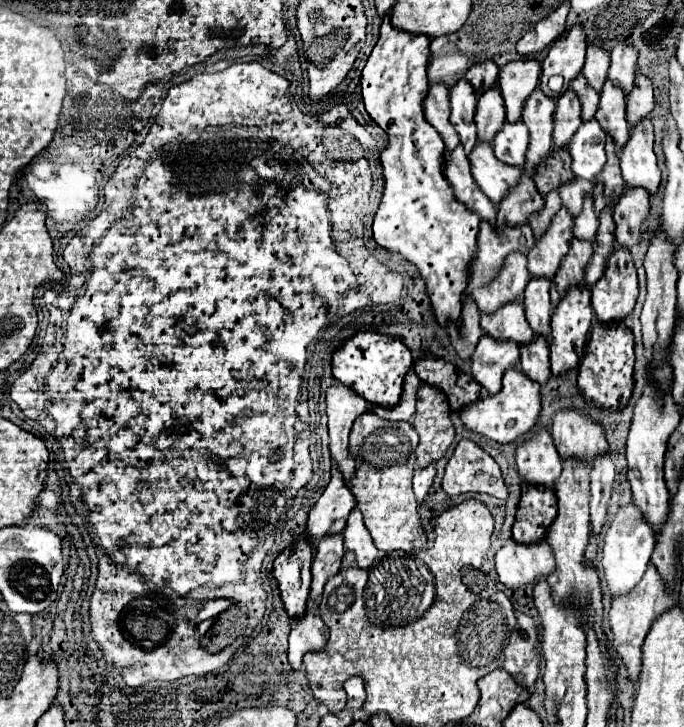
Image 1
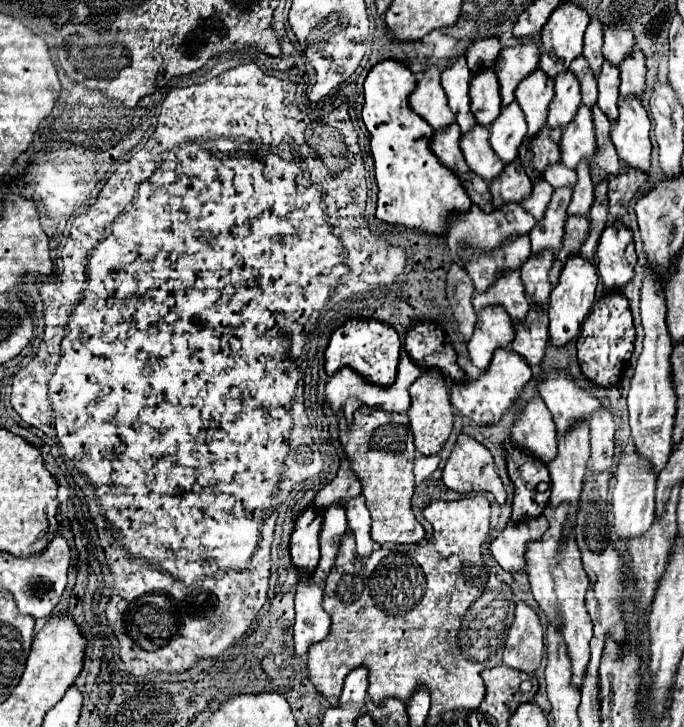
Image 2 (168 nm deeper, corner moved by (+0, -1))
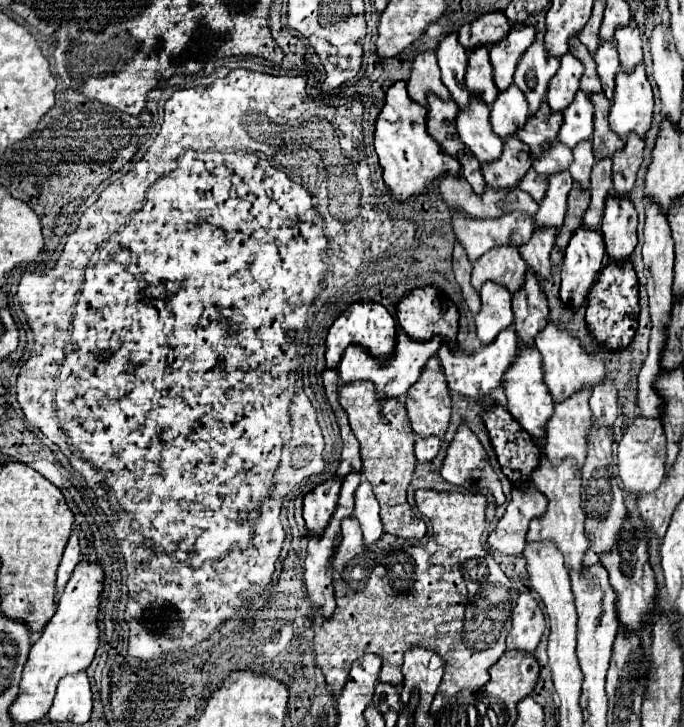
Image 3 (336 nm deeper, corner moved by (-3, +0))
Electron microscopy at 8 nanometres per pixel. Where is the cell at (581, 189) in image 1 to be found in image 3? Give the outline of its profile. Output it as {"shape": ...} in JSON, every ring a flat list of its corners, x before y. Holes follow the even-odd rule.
{"shape":[[554,139,552,141,552,147,546,147,540,153,540,159,534,159,532,161,532,167,538,173,552,175,552,173,558,173,558,171,568,169,570,163,572,163,572,151,568,147,564,147,558,139]]}

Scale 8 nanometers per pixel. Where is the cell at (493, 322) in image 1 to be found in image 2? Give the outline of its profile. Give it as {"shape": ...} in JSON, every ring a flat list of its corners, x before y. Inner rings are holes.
{"shape":[[509,272,497,278,497,282,487,292,475,292,473,306,477,314,487,306,503,306,513,324,525,320,525,316,531,310,531,304,527,302,523,292,523,282,519,278,519,272]]}

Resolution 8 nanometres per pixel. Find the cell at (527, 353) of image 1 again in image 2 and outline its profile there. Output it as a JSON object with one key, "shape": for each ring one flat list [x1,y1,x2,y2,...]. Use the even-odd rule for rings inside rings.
{"shape":[[531,308,529,316,515,324,515,340,511,348,531,366,539,368,543,356,545,356,545,346,549,340,549,328,547,328,547,314,541,308]]}

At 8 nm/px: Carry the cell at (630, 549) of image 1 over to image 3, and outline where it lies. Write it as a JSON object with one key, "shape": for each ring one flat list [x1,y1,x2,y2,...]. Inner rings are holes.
{"shape":[[636,415,634,423,626,429,626,433,618,443,618,469,624,489,634,491,638,495,656,491,666,473,664,465,666,465,666,435,660,419,644,419,642,415]]}

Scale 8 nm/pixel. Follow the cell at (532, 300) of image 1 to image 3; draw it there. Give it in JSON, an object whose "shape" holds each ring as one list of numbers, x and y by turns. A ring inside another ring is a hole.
{"shape":[[534,227,532,239,524,243,524,247,518,247,522,259,528,263,530,269,534,269,534,273,540,279,550,277,550,251,554,239,556,239,556,231,540,231,540,227]]}

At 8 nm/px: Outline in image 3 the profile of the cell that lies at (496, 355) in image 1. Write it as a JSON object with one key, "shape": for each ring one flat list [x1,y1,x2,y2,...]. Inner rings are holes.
{"shape":[[484,283,480,289,482,307,476,315,476,329,480,341,492,343,496,335,512,323,512,293,504,291,504,287,496,287,496,283]]}

